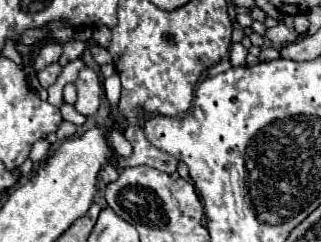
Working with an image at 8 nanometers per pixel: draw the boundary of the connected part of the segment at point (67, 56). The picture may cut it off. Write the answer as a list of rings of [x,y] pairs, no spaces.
[[[72,39],[72,41],[66,41],[62,47],[64,47],[64,53],[62,53],[62,57],[60,57],[58,63],[64,67],[64,65],[68,65],[72,59],[76,59],[76,57],[82,55],[82,51],[86,49],[86,43]]]

